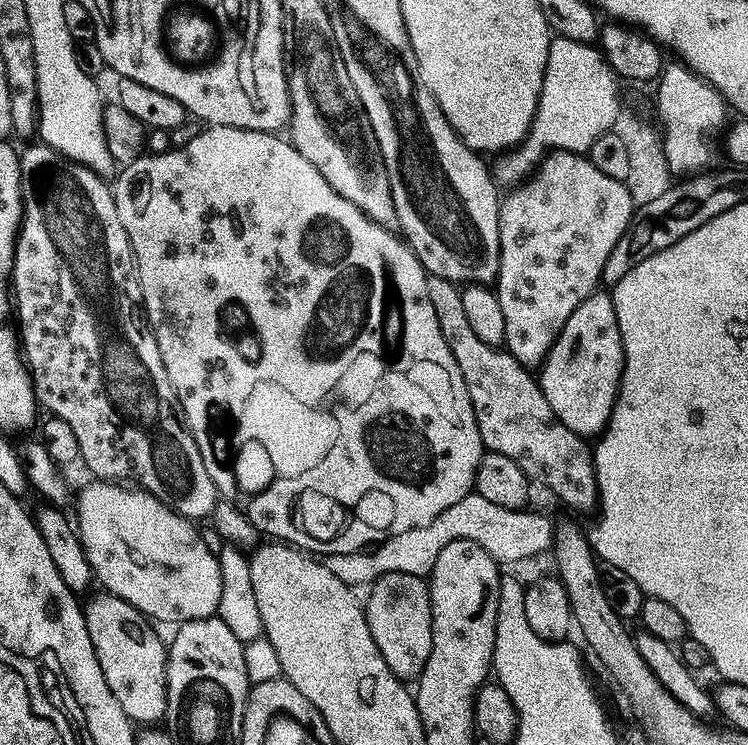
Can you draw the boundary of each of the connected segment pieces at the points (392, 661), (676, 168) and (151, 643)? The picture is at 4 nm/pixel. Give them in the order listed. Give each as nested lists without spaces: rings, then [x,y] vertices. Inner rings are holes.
[[[386,574],[375,584],[371,585],[366,600],[366,615],[370,634],[374,634],[374,642],[390,670],[399,680],[405,682],[419,681],[424,672],[426,662],[430,662],[430,654],[434,646],[434,626],[432,625],[432,590],[429,581],[422,576],[410,574]]]
[[[683,62],[669,63],[660,73],[658,87],[656,92],[656,112],[660,115],[660,124],[662,129],[662,141],[666,162],[669,163],[669,170],[673,174],[679,172],[688,172],[687,174],[700,174],[705,170],[711,169],[712,164],[712,139],[715,138],[716,132],[723,133],[730,113],[730,105],[724,99],[713,84],[708,84],[697,72],[692,71],[687,64]]]
[[[93,595],[93,600],[83,605],[83,610],[102,674],[106,674],[114,698],[118,698],[133,725],[159,725],[168,714],[168,648],[165,641],[164,644],[160,641],[153,621],[130,606],[130,602],[117,596],[99,595]]]

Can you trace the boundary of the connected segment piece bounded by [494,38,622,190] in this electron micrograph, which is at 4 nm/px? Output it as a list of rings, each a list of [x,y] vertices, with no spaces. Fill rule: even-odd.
[[[563,38],[553,39],[550,46],[548,69],[536,121],[519,150],[501,155],[494,164],[496,183],[501,189],[511,190],[524,183],[544,163],[550,152],[591,153],[594,142],[602,134],[613,131],[619,118],[621,81],[599,47]]]

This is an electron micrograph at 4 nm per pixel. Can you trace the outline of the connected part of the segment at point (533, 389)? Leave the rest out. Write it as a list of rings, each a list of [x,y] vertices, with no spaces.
[[[431,275],[427,290],[442,326],[442,334],[462,370],[485,449],[518,462],[529,481],[552,480],[553,490],[570,507],[588,508],[591,504],[593,507],[599,499],[593,449],[589,445],[587,448],[584,445],[587,443],[557,418],[550,402],[546,402],[539,379],[529,369],[523,368],[511,352],[491,348],[478,338],[478,334],[474,334],[457,285]]]

